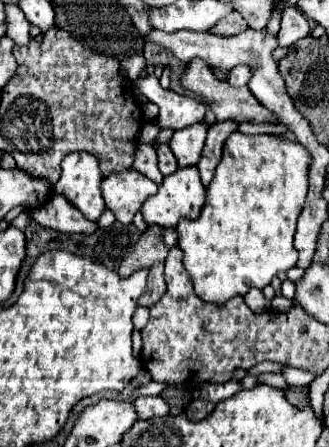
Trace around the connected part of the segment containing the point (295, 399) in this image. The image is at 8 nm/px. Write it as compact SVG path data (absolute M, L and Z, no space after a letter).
M287 387L287 389L285 389L285 399L287 399L291 405L303 409L303 407L307 407L307 403L309 403L309 387Z

